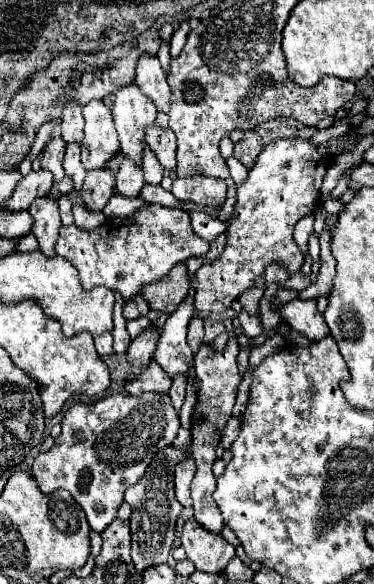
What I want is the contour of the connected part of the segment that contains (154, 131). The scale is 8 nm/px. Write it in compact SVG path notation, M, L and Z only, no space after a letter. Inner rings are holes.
M151 124L149 128L145 128L145 142L157 154L157 158L165 170L175 168L177 140L175 140L175 132L171 128L161 128L157 124Z

